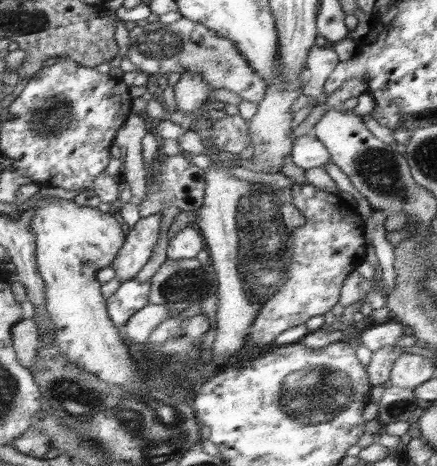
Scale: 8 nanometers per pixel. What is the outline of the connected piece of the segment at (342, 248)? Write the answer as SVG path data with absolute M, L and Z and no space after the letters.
M293 183L290 188L292 206L299 210L305 223L293 229L289 279L281 282L277 294L264 304L256 322L253 322L249 344L255 346L267 346L287 328L305 324L313 316L329 312L339 300L339 290L343 290L344 280L361 262L365 262L367 244L363 238L361 216L351 206L341 202L339 194L335 196L307 183Z

